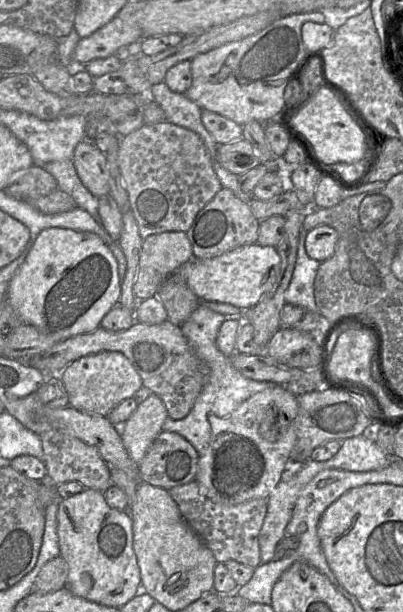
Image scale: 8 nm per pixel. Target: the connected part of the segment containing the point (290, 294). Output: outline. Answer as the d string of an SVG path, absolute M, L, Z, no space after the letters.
M302 226L302 229L300 231L300 236L299 236L297 259L296 259L292 279L285 292L284 297L286 303L300 306L309 311L318 311L318 308L315 303L315 298L314 298L314 281L317 274L317 270L322 262L319 262L308 256L305 248L305 240L306 240L307 233L308 231L303 229Z

